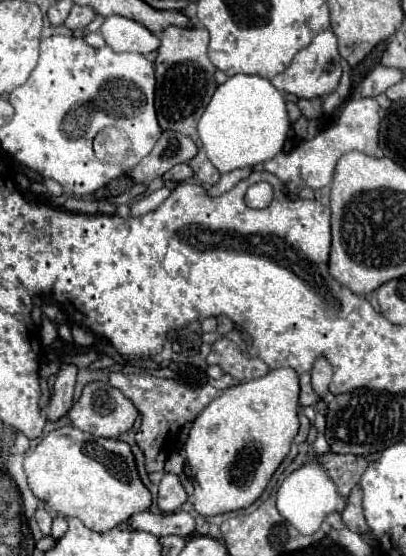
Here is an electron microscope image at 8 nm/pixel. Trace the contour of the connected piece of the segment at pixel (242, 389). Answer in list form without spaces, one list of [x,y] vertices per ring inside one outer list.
[[[279,368],[257,380],[235,384],[203,408],[185,442],[185,456],[195,488],[193,504],[201,516],[247,508],[265,492],[299,432],[297,408],[299,376],[291,368]]]

